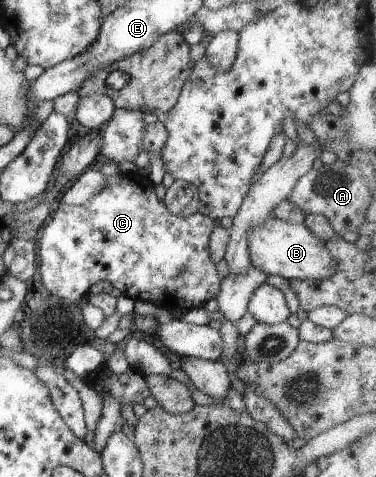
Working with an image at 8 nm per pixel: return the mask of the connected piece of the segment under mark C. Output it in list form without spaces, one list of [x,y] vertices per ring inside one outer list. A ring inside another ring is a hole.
[[[138,172],[119,173],[113,175],[113,177],[109,177],[109,185],[107,185],[105,189],[101,189],[97,195],[93,195],[87,203],[83,203],[83,205],[79,206],[69,204],[59,205],[57,211],[55,211],[55,215],[53,215],[53,217],[51,216],[51,221],[45,229],[43,229],[41,239],[37,239],[39,242],[36,243],[36,247],[39,247],[39,251],[37,251],[37,253],[39,253],[38,272],[39,275],[41,275],[43,287],[45,287],[52,295],[55,295],[60,299],[75,303],[81,299],[81,297],[89,295],[90,288],[98,281],[109,281],[113,288],[118,289],[121,291],[122,295],[127,296],[134,301],[147,301],[156,306],[160,306],[161,308],[165,308],[170,312],[176,311],[181,313],[185,313],[194,308],[203,307],[210,299],[215,299],[219,306],[219,312],[223,314],[225,320],[230,321],[234,325],[239,322],[243,318],[243,315],[248,313],[247,307],[249,307],[249,301],[251,301],[253,293],[255,293],[261,285],[267,284],[267,273],[251,265],[251,267],[249,267],[247,271],[243,271],[241,275],[231,275],[231,273],[229,273],[229,275],[223,279],[216,269],[216,262],[213,261],[211,255],[209,255],[210,237],[216,229],[215,220],[205,217],[205,215],[198,212],[187,218],[172,215],[162,201],[163,197],[165,197],[165,191],[167,191],[167,189],[163,184],[153,186],[147,176],[145,177],[145,175],[141,175]]]

